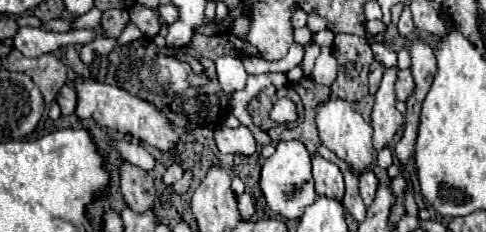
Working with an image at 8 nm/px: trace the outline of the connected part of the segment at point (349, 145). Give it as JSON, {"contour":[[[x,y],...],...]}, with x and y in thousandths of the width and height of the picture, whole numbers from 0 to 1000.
{"contour":[[[679,405],[679,422],[658,440],[650,466],[650,534],[654,534],[654,578],[658,578],[663,621],[671,638],[679,638],[700,690],[720,707],[720,724],[733,750],[761,724],[761,707],[770,690],[770,672],[765,672],[765,655],[770,655],[770,638],[765,638],[765,543],[749,526],[741,483],[733,483],[720,440]]]}

